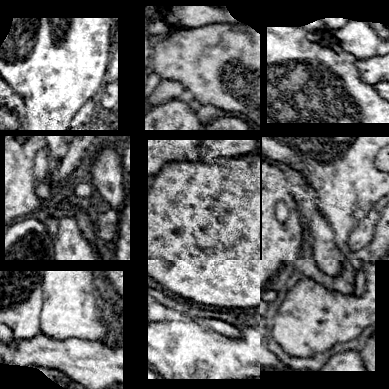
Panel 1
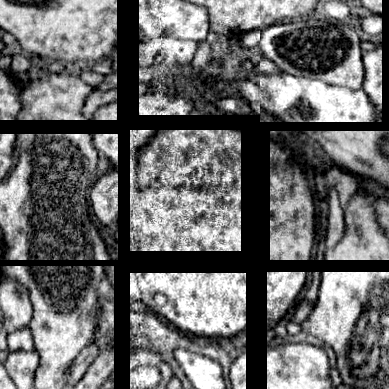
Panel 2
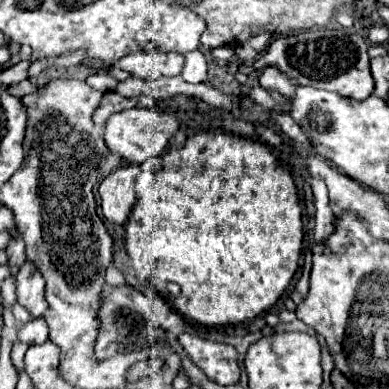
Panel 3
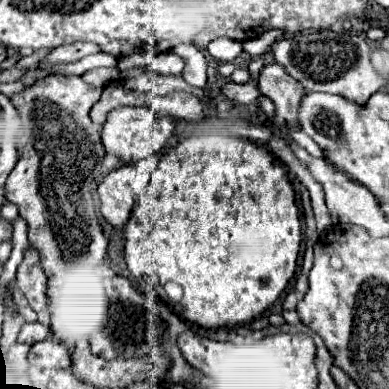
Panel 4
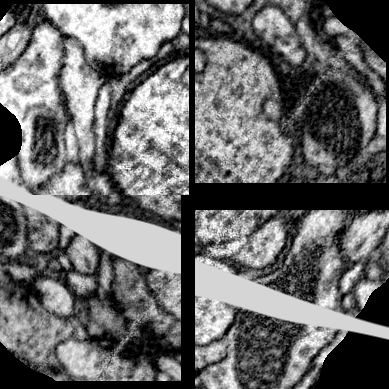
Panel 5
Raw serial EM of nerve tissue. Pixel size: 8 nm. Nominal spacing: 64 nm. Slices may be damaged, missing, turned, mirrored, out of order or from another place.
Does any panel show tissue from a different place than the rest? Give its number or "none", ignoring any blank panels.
none

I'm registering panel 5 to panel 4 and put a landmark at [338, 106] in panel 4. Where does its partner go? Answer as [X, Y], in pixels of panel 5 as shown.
[26, 166]

